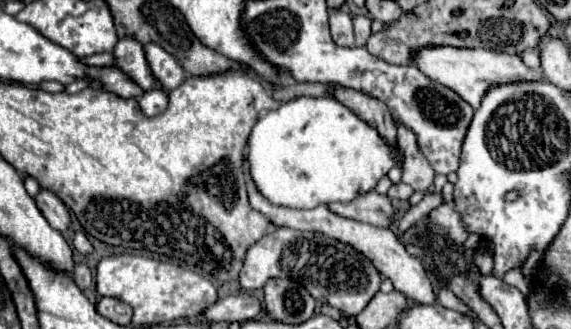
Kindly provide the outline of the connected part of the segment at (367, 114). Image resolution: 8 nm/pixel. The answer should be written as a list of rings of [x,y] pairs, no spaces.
[[[340,86],[334,88],[334,98],[348,106],[366,124],[370,124],[384,138],[388,148],[398,146],[396,126],[390,122],[390,114],[386,114],[386,106],[382,106],[382,102],[374,102],[374,98],[366,98],[366,94],[358,94],[356,90]]]

